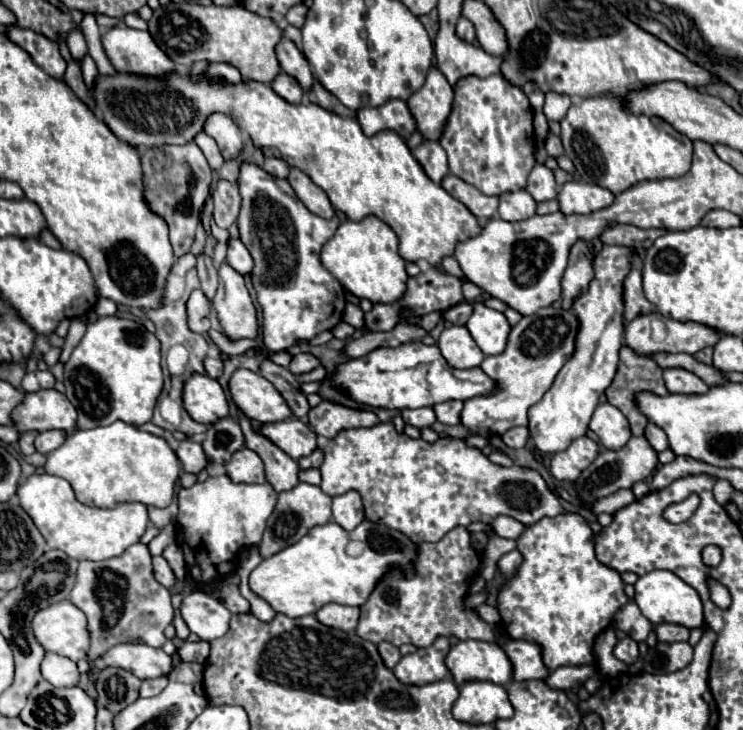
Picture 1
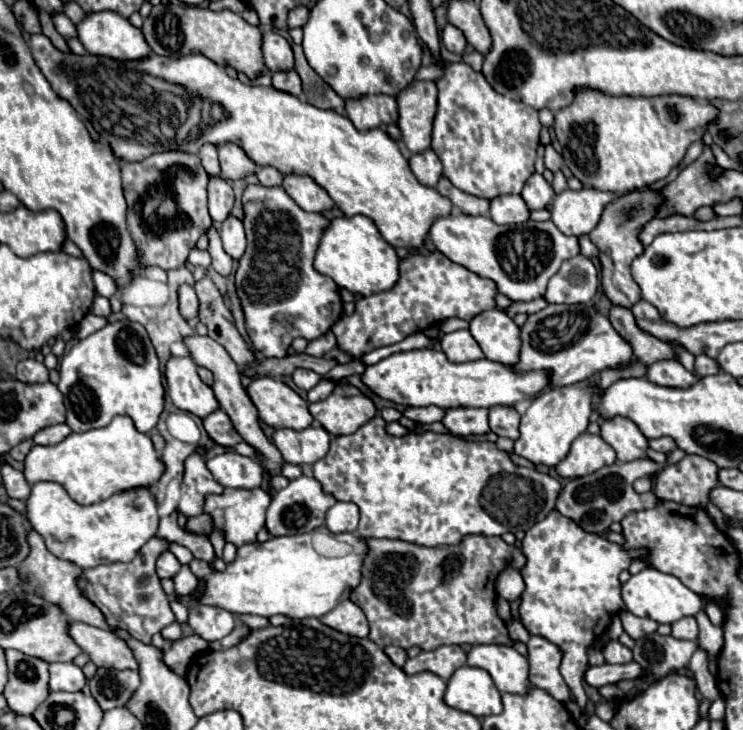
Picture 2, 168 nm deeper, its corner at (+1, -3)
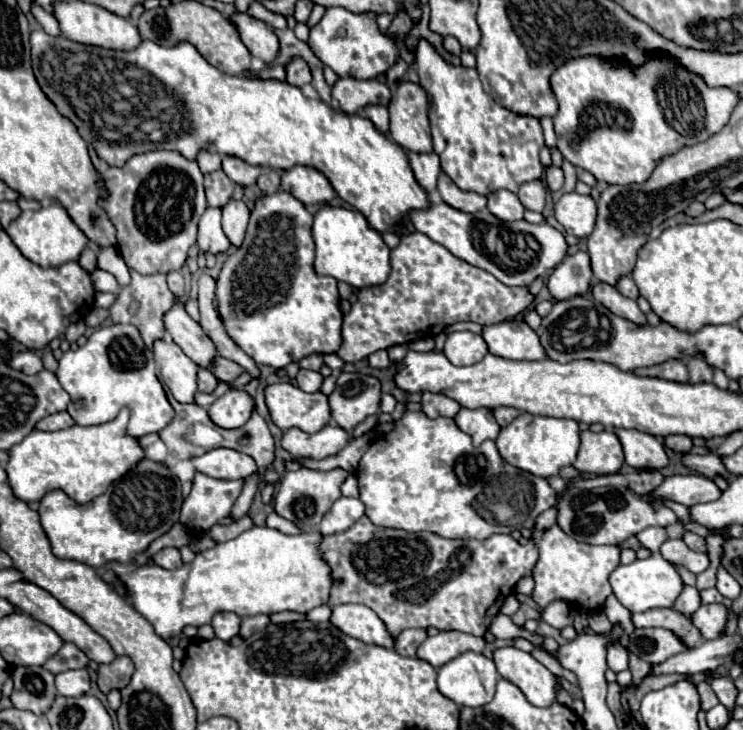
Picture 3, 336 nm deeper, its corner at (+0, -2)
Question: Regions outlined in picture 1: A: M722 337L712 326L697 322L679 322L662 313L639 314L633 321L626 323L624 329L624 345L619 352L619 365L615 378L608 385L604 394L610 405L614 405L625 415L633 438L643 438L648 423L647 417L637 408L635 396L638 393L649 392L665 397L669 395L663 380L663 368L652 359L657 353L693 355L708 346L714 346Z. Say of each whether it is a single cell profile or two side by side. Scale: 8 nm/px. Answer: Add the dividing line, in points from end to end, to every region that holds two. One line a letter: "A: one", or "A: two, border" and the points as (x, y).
A: two, border (624, 345), (641, 356), (651, 358)

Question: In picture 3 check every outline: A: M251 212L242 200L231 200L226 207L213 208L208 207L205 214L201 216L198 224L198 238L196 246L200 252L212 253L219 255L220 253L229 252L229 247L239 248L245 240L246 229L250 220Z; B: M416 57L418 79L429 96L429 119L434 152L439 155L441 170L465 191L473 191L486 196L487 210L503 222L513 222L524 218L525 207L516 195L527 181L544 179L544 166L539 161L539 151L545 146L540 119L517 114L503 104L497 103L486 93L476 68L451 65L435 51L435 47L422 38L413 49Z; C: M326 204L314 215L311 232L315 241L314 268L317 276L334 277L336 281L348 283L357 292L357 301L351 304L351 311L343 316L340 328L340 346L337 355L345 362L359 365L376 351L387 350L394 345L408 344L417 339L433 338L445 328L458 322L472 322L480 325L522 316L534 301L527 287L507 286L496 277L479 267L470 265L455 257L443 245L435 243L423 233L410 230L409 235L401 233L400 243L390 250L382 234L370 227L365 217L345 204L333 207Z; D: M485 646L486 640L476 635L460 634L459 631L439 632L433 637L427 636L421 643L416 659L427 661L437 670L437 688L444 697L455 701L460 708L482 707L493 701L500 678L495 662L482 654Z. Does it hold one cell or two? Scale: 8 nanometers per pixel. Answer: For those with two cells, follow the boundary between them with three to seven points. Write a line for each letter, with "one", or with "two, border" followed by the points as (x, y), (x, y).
A: two, border (222, 208), (220, 225), (231, 245)
B: two, border (516, 193), (506, 188), (501, 188), (485, 195)
C: two, border (390, 250), (390, 270), (386, 279), (383, 282), (373, 286), (366, 286), (356, 291)
D: two, border (481, 653), (466, 650), (445, 662), (437, 670)

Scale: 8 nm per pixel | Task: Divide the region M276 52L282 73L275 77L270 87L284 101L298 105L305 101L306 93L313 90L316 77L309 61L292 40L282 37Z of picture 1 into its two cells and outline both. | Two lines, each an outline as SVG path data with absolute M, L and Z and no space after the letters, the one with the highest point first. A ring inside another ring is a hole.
M282 37L281 42L276 45L276 52L282 73L294 77L305 94L312 91L316 77L309 61L295 43Z
M279 73L270 87L275 90L279 97L292 105L298 105L306 99L306 94L299 86L299 82L295 81L294 77L287 75L287 73Z

